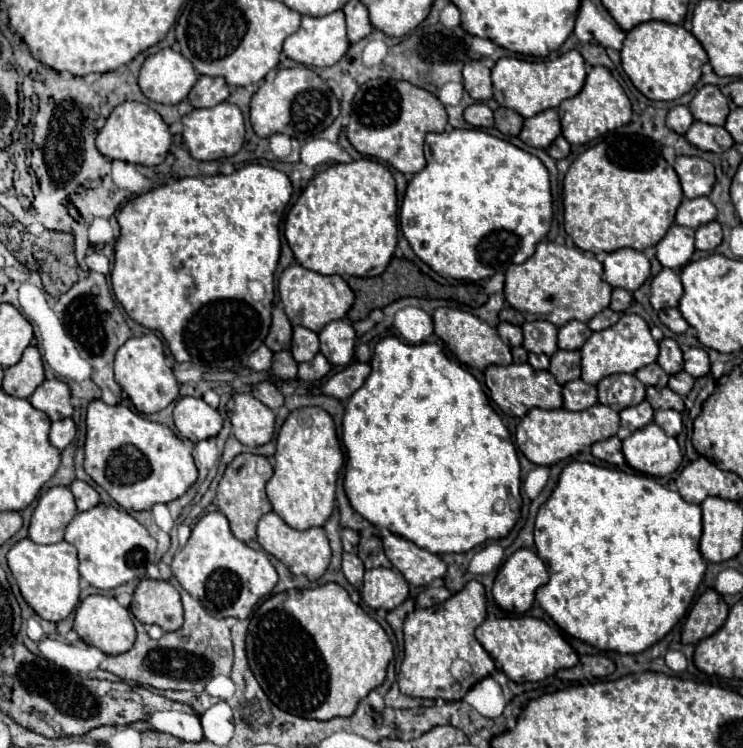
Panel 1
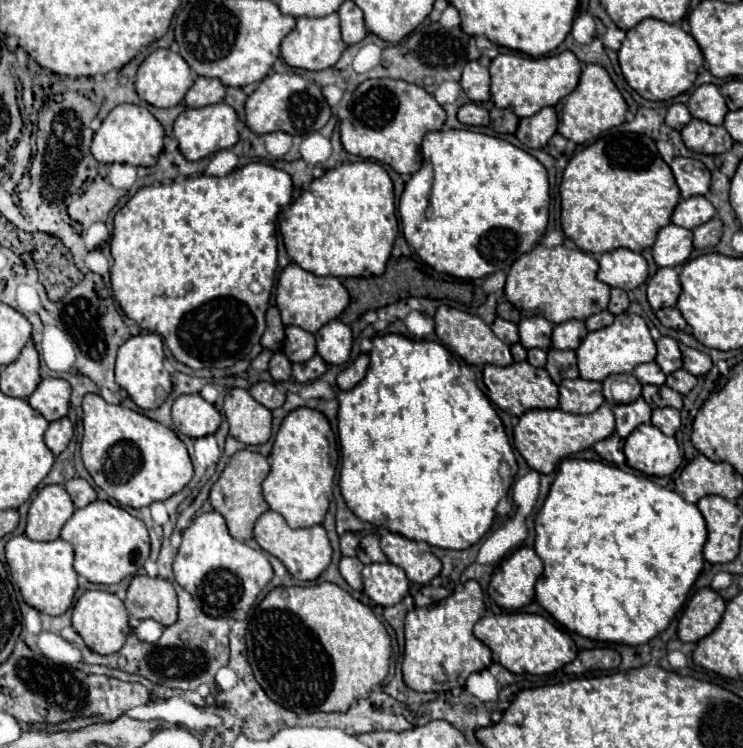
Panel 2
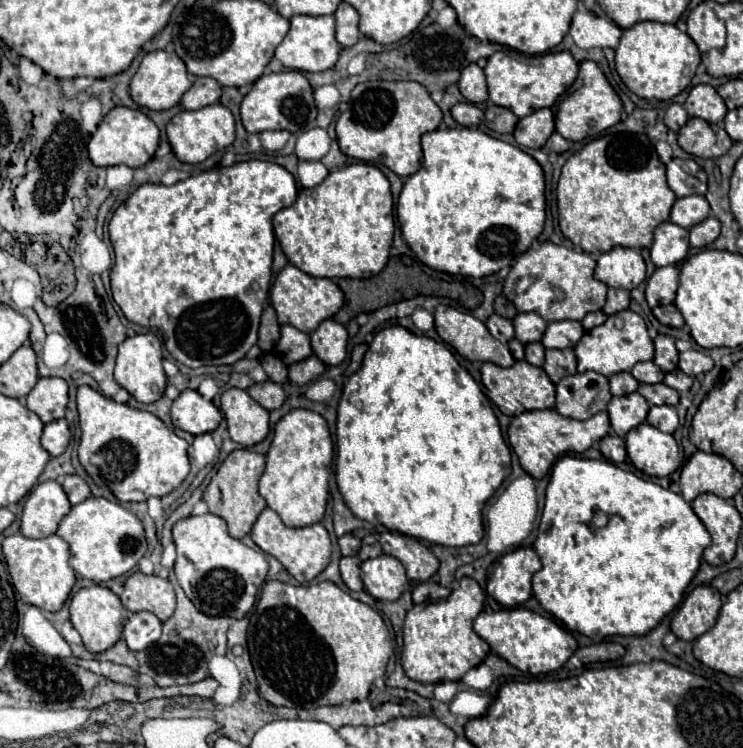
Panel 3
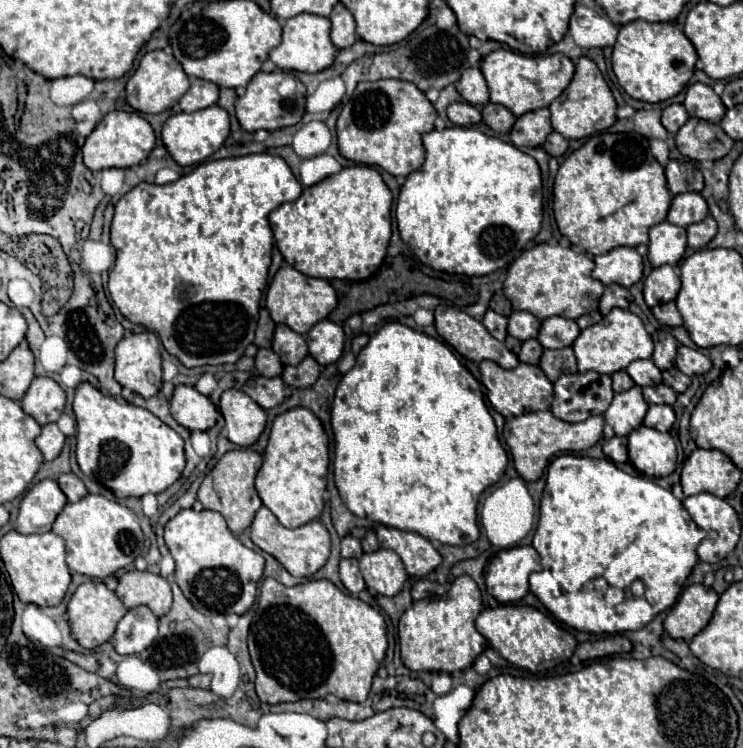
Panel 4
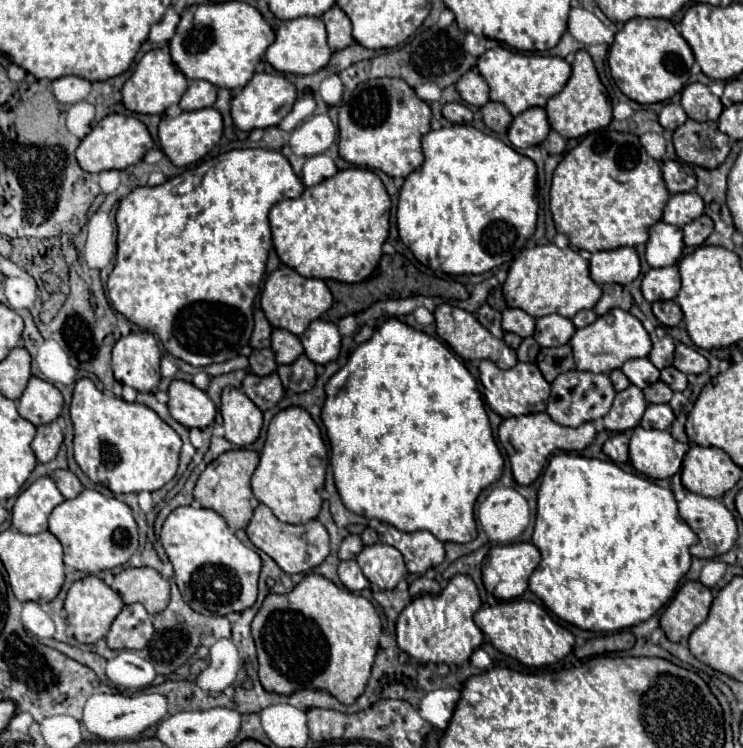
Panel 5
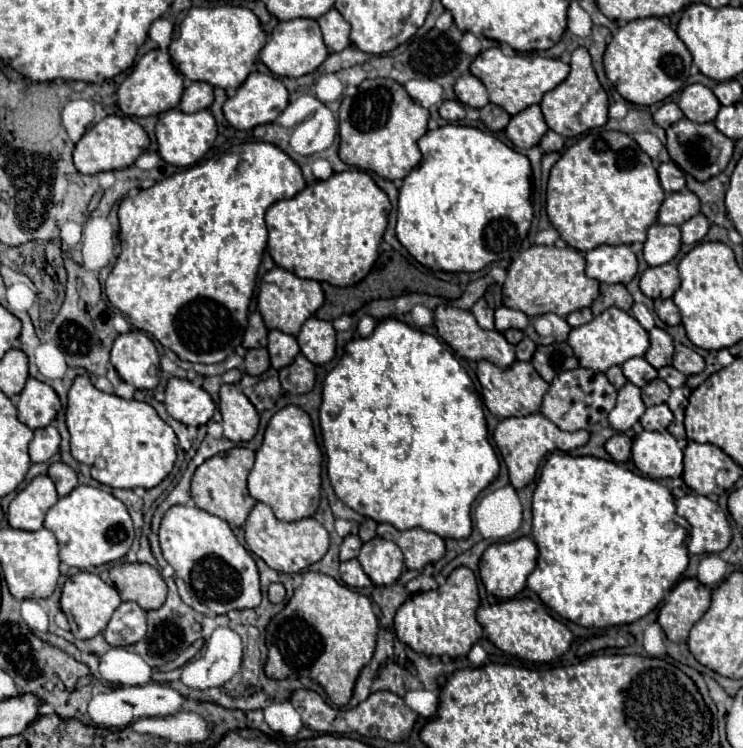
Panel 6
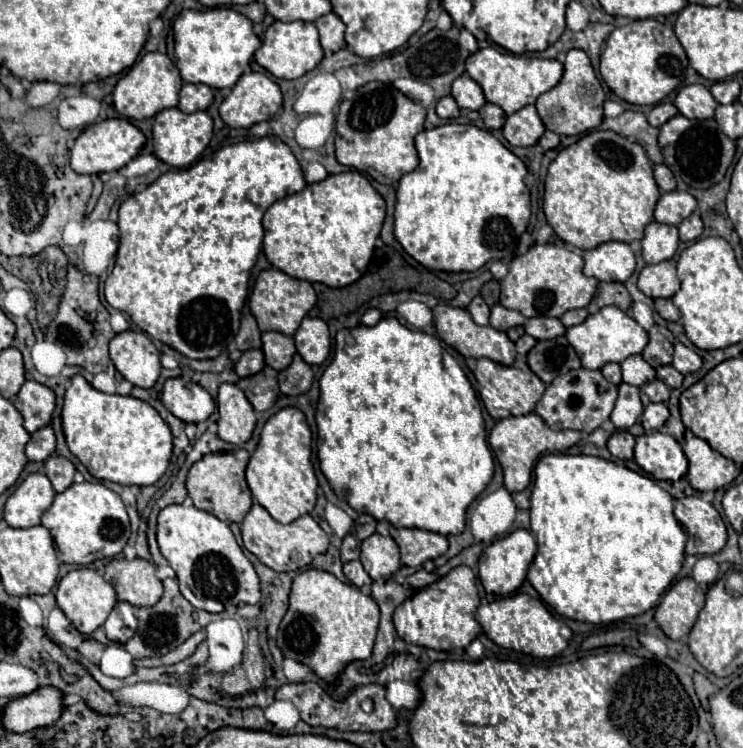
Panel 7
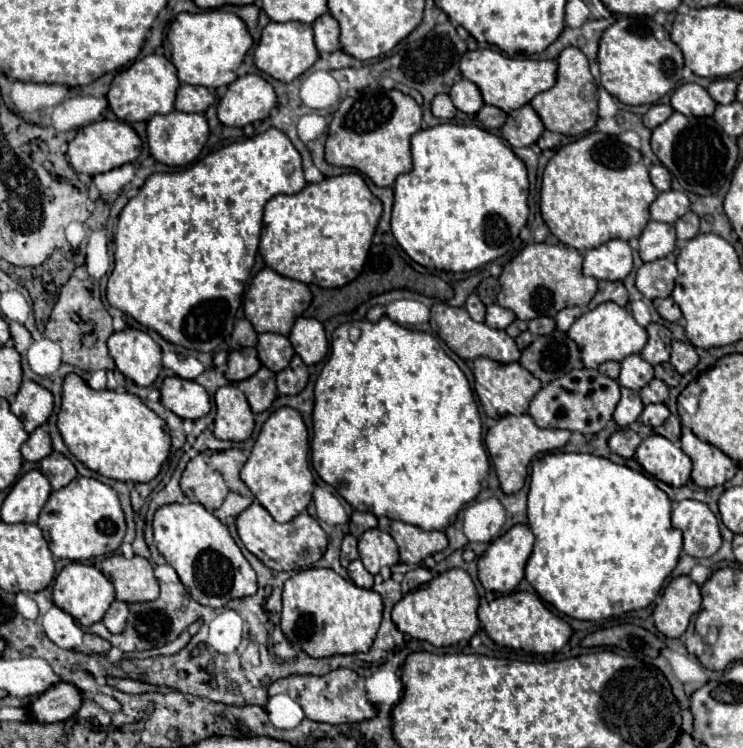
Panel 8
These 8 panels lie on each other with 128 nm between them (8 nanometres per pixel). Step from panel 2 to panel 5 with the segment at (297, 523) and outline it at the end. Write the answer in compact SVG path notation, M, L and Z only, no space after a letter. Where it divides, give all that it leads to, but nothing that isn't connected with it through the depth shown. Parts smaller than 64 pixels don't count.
M292 406L280 410L268 426L268 438L260 454L260 464L252 474L252 492L274 512L280 522L304 524L308 520L314 520L320 512L320 488L324 486L326 468L328 450L320 436L320 428L306 410Z

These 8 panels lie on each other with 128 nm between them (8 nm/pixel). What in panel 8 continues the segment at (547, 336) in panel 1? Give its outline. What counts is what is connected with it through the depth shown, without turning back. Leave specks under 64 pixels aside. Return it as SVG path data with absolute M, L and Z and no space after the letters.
M490 304L486 308L486 324L492 326L492 328L506 328L514 318L516 316L514 316L512 310L506 310L498 304Z

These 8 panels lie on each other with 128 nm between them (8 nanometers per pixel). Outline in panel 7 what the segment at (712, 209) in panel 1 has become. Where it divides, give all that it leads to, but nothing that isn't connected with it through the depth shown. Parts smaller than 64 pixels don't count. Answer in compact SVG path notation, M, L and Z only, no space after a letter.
M672 190L660 196L654 210L654 220L676 226L682 220L686 220L694 210L696 210L696 198L692 194L682 190Z

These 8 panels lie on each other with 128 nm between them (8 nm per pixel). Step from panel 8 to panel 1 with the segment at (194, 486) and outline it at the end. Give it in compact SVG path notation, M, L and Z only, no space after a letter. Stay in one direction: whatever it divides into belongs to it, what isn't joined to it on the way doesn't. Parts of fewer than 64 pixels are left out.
M238 454L230 462L230 466L226 468L226 472L218 484L214 504L228 518L232 534L242 542L256 538L256 524L258 524L260 516L264 516L266 512L272 510L272 504L264 492L264 486L270 480L270 476L272 476L272 466L270 466L268 458L258 456L258 454Z

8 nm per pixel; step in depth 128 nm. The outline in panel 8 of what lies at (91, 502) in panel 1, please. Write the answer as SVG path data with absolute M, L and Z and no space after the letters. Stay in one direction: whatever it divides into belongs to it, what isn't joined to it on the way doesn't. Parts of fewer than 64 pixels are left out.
M52 452L46 458L42 458L40 472L48 478L48 482L52 484L52 490L60 490L62 486L66 486L70 480L78 476L74 464L60 452Z

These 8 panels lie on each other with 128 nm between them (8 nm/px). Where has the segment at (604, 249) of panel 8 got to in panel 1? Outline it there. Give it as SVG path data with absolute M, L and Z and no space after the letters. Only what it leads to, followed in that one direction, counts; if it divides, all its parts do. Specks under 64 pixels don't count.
M620 248L604 258L604 282L614 288L638 290L650 276L648 258L634 248Z

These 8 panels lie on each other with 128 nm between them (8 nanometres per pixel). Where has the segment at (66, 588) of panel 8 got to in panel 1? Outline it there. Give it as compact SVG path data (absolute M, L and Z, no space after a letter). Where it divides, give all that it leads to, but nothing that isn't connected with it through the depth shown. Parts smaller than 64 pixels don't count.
M102 594L88 596L80 602L80 606L76 608L76 616L74 616L74 630L86 644L96 646L104 654L122 654L132 648L134 638L136 638L136 630L128 608L120 606L116 598L102 596Z

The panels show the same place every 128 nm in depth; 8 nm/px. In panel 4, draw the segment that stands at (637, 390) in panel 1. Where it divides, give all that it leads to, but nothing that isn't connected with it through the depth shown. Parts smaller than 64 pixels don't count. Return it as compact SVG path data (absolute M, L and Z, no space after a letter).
M624 370L612 374L612 388L614 388L614 392L624 392L624 390L628 390L632 386L634 386L634 380Z

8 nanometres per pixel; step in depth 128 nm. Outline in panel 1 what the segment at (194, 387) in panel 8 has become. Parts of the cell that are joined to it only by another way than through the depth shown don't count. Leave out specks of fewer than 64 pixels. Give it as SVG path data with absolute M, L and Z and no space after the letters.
M182 396L174 406L174 424L184 438L200 442L222 430L222 416L202 398Z

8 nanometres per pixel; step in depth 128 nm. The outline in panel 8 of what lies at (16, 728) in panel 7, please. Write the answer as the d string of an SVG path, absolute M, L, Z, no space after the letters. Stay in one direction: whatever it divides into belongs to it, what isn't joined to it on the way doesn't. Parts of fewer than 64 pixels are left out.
M58 682L30 704L30 712L38 722L62 722L76 714L80 702L84 702L84 698L76 686L70 682Z

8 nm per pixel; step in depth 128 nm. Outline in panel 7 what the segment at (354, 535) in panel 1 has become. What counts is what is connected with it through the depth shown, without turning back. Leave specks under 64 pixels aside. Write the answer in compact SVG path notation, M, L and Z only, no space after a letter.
M354 534L344 536L340 546L340 556L342 556L342 562L350 562L360 556L360 540Z

